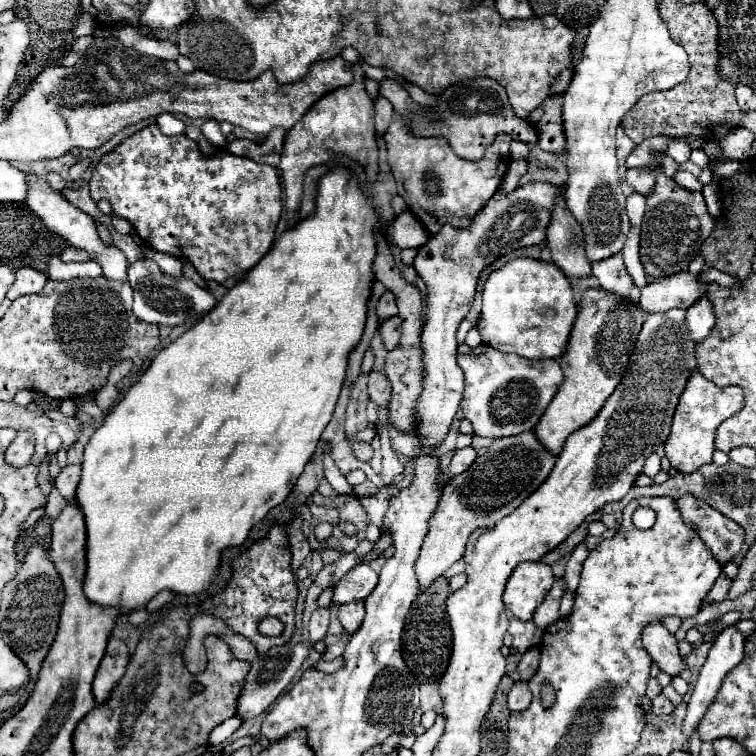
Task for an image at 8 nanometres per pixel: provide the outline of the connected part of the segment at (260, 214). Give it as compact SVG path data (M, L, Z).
M156 124L138 130L134 136L124 140L116 150L112 150L110 154L106 154L100 160L100 164L96 166L96 170L92 174L92 180L90 180L90 194L92 194L92 198L96 202L98 200L108 200L112 204L112 212L116 216L120 216L120 218L126 218L136 228L136 232L142 238L142 242L146 242L150 248L154 248L158 252L164 252L164 254L170 254L170 256L180 258L180 260L188 260L204 280L208 280L208 282L214 280L218 284L222 284L230 276L246 274L252 266L256 266L260 262L260 258L270 250L270 246L274 242L276 226L278 226L278 220L280 220L280 214L282 214L282 202L280 202L282 188L280 188L280 180L276 178L276 168L272 168L268 164L252 162L248 158L234 156L228 150L218 150L214 156L206 158L200 152L200 148L198 148L198 144L194 140L190 140L186 136L164 136Z

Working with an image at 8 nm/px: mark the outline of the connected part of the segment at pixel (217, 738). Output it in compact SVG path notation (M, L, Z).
M232 716L230 720L224 720L220 726L216 726L216 730L212 732L212 736L210 736L210 746L220 746L220 744L224 744L238 728L242 726L242 718L238 718L238 716Z

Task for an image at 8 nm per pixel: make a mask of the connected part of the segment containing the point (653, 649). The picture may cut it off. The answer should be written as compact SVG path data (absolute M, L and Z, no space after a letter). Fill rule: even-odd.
M652 622L650 626L646 626L642 642L658 668L668 676L680 676L686 670L686 664L678 654L678 642L662 622Z

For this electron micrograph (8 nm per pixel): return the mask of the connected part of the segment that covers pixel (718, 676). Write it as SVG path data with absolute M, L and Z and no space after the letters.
M736 626L724 628L718 634L718 638L714 640L710 654L706 658L706 664L700 670L698 682L696 682L690 702L688 702L688 714L684 720L686 736L690 736L690 732L694 732L696 726L700 724L710 702L718 694L718 688L720 688L724 676L744 658L744 640L746 640L744 634Z

